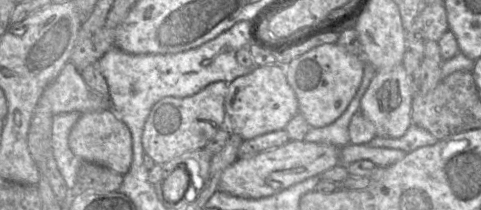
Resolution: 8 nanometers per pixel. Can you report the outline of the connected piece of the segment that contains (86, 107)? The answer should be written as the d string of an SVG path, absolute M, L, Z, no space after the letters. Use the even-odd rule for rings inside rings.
M71 62L47 86L42 97L48 99L53 115L69 112L84 114L111 109L109 96L102 96L91 90L81 72Z

